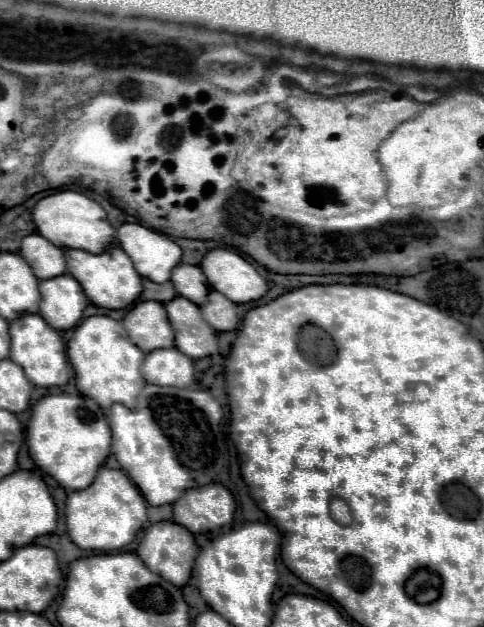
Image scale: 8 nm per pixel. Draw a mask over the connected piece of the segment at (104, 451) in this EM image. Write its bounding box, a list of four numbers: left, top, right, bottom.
[27,395,111,491]

